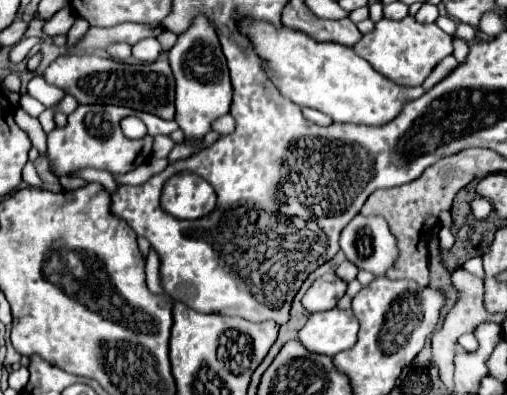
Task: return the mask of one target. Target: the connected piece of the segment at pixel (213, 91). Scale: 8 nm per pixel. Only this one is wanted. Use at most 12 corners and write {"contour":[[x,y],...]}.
{"contour":[[205,16],[169,52],[175,122],[185,142],[171,164],[201,150],[193,140],[229,114],[233,92]]}

